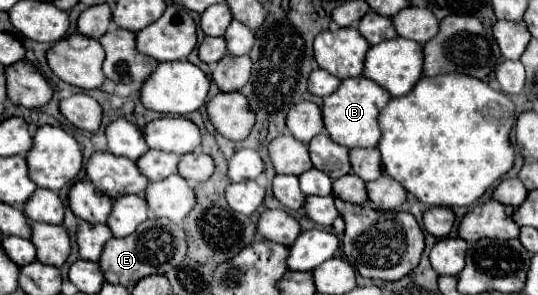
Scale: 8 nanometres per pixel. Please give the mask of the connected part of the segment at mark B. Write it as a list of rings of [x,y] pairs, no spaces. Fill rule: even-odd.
[[[358,76],[358,78],[346,78],[338,90],[330,96],[324,98],[322,104],[322,120],[324,120],[324,128],[328,130],[328,136],[349,149],[372,148],[376,147],[380,140],[380,128],[378,128],[378,112],[388,104],[390,94],[380,88],[376,82]]]

